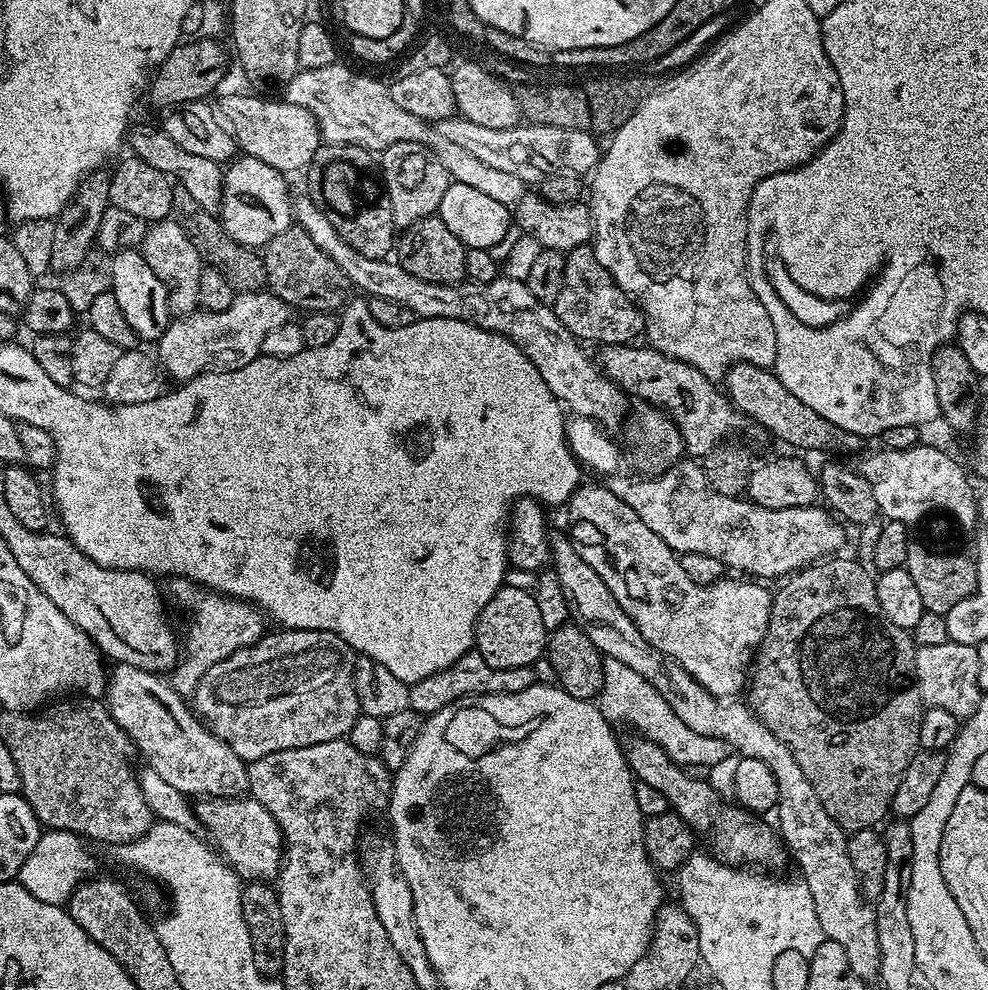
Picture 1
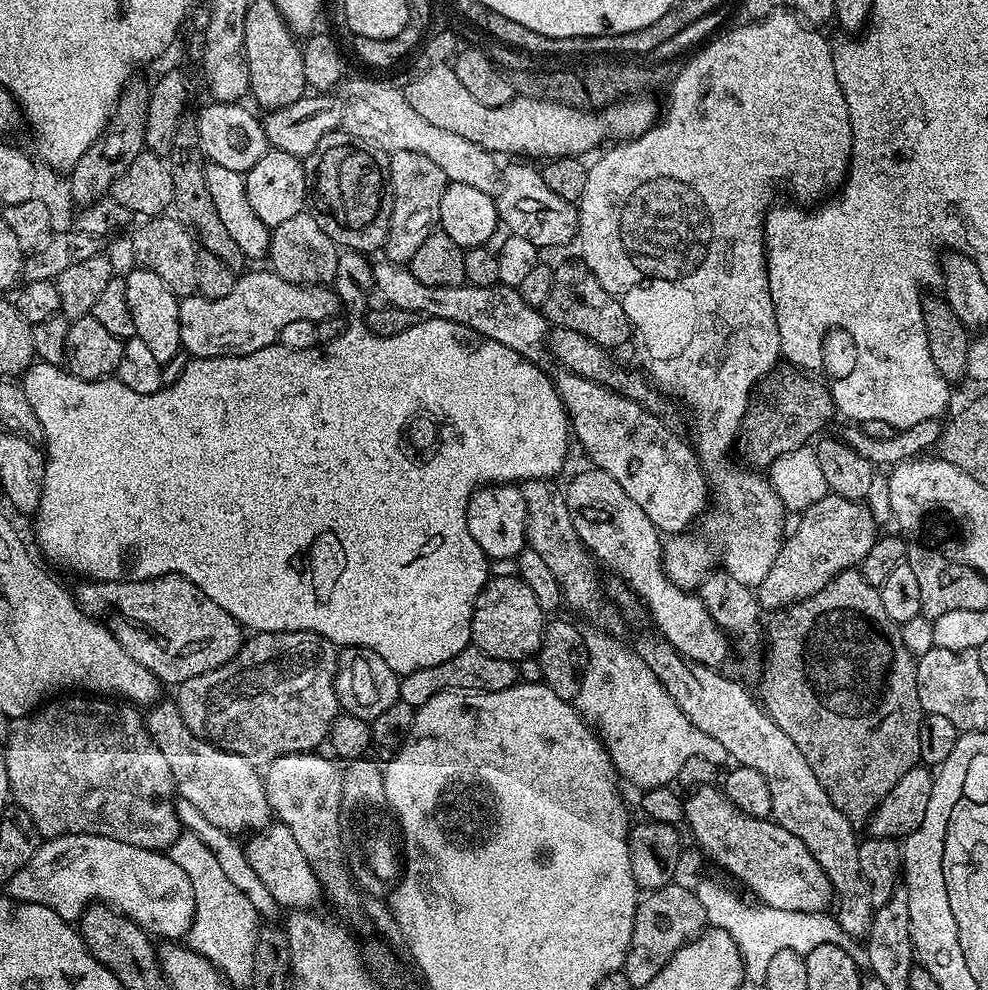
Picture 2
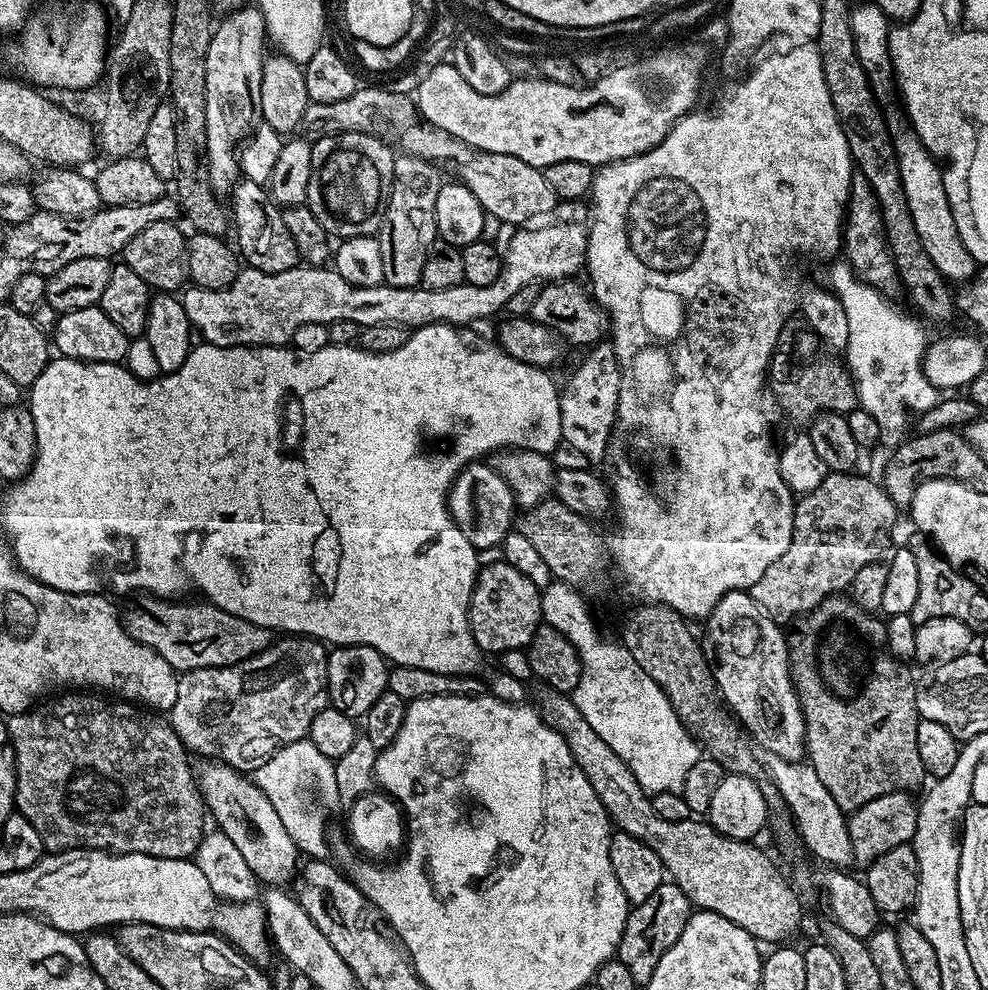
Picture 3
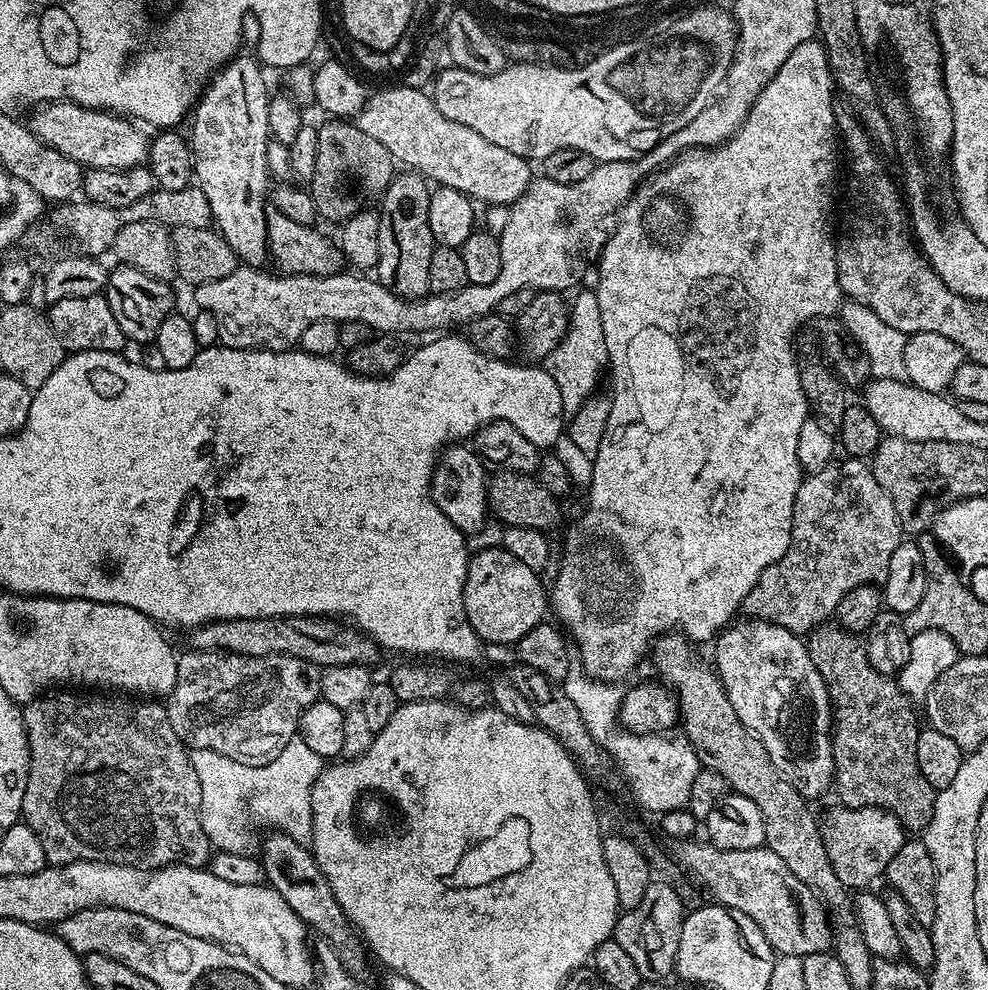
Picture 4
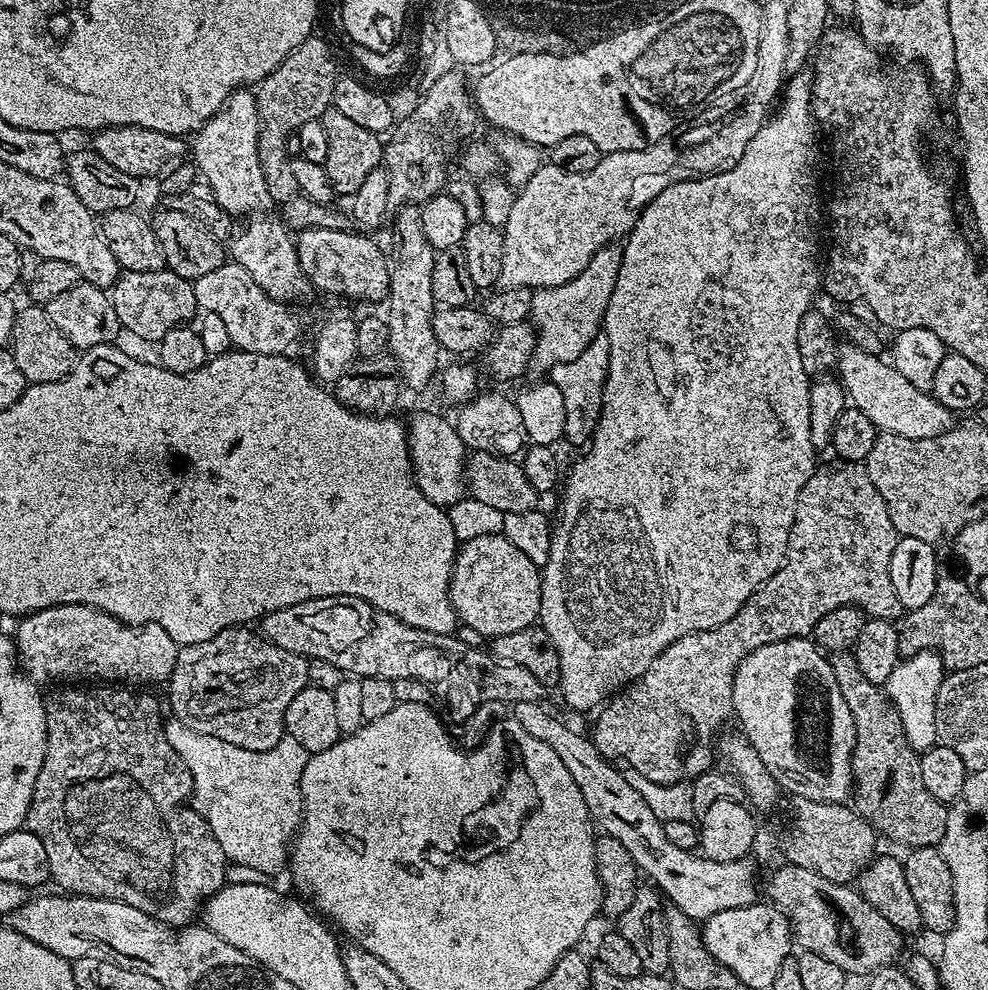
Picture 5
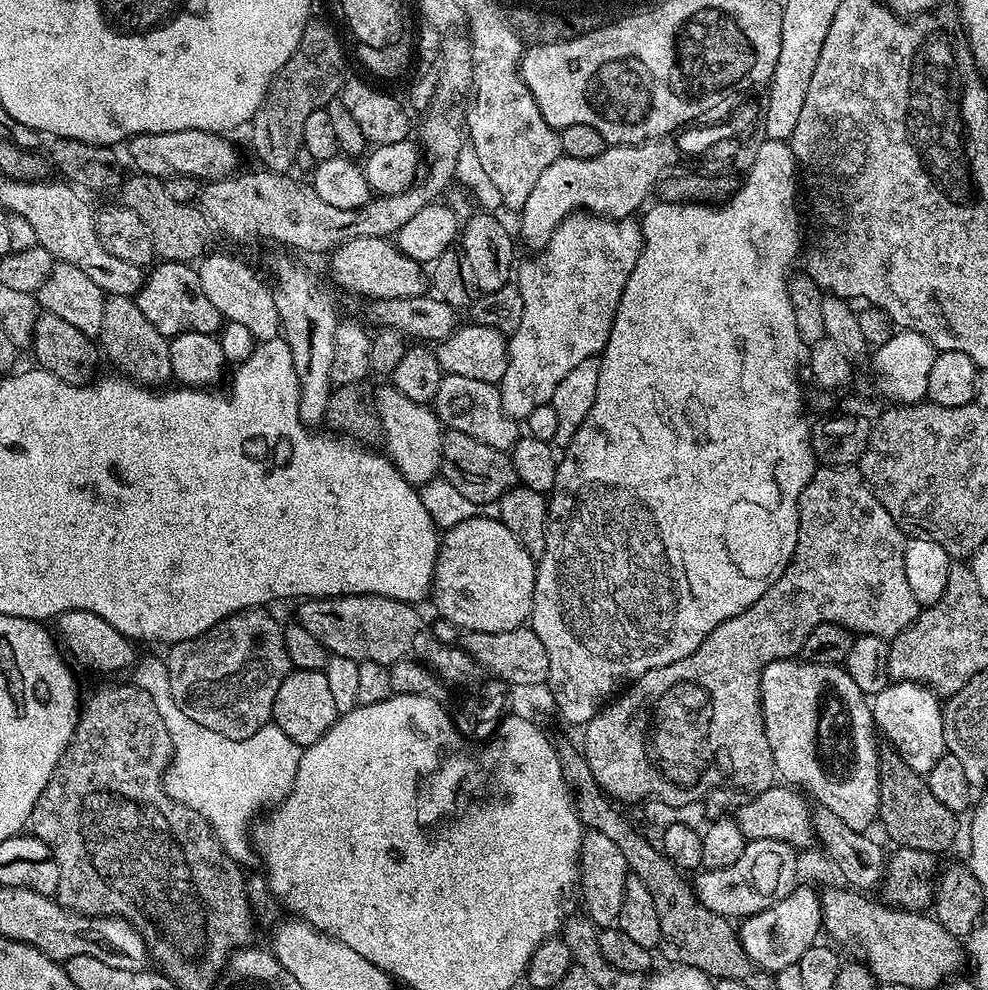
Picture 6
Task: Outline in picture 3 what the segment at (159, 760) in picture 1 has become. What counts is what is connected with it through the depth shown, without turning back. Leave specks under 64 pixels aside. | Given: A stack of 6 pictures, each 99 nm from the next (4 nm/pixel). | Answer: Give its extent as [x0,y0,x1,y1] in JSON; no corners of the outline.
[194,758,302,885]

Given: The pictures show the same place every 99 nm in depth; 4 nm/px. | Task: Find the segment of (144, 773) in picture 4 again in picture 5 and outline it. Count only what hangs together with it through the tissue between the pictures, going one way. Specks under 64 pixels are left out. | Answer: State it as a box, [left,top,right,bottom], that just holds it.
[26,686,230,926]

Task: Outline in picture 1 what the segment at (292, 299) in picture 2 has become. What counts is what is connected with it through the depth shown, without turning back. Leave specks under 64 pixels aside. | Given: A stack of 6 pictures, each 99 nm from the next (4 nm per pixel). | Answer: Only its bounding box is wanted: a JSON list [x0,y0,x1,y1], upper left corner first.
[158,290,290,382]

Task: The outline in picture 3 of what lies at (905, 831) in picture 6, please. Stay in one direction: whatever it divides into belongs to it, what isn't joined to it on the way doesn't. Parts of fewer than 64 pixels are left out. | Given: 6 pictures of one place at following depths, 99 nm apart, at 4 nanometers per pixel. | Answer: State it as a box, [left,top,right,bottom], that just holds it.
[787,594,926,814]

